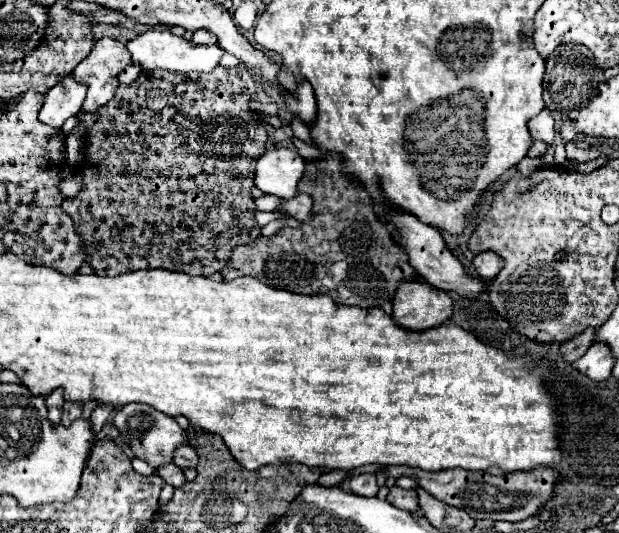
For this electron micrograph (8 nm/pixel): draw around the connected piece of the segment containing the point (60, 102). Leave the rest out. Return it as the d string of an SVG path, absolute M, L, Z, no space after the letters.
M68 76L68 80L62 80L60 84L56 84L56 88L48 90L38 118L52 128L60 128L70 116L82 110L86 92L86 84L80 84L78 80L72 80L72 76Z

